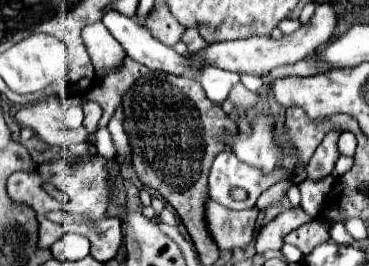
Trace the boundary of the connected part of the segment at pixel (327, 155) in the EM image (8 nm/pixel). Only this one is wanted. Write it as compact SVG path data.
M330 132L322 144L316 148L310 164L308 164L308 178L312 180L318 180L318 178L324 178L328 174L332 174L334 170L334 164L338 160L338 148L336 148L336 140L338 140L338 132Z

